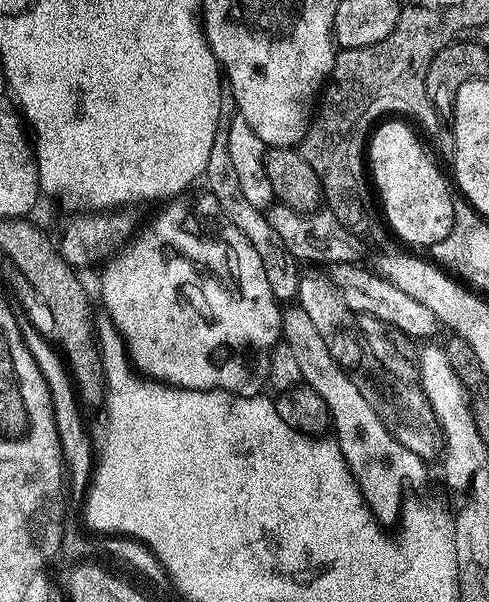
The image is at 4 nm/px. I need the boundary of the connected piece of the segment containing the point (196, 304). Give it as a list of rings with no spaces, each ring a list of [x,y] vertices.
[[[203,193],[199,203],[186,203],[185,200],[183,197],[175,197],[164,202],[160,206],[163,208],[148,221],[147,228],[106,260],[107,268],[104,269],[103,280],[99,283],[99,291],[103,294],[103,307],[107,310],[112,325],[123,334],[127,351],[131,354],[130,362],[140,376],[168,387],[183,387],[186,391],[234,391],[236,395],[244,397],[258,396],[255,394],[262,389],[267,375],[272,374],[271,356],[276,350],[275,341],[278,342],[281,337],[283,317],[280,302],[273,289],[269,289],[269,280],[265,277],[261,257],[257,257],[257,249],[249,245],[249,237],[245,237],[245,233],[241,233],[237,225],[223,218],[223,212],[215,206],[213,196]]]

